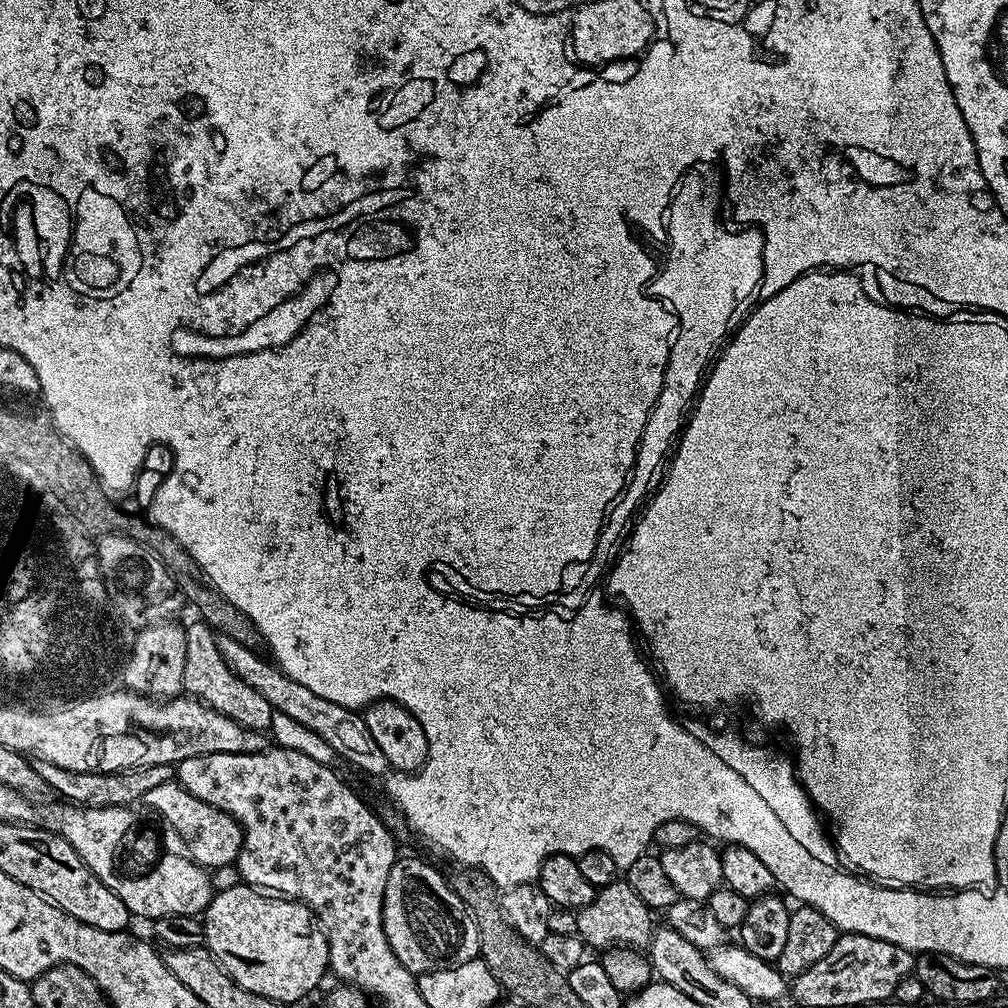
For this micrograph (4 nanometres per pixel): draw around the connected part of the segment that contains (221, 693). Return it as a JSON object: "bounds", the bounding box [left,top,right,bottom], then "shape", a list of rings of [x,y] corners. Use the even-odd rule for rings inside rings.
{"bounds":[183,619,273,732],"shape":[[[193,619],[192,625],[188,624],[186,636],[186,668],[183,682],[183,691],[189,697],[201,700],[203,704],[209,704],[214,710],[226,714],[234,722],[238,722],[243,728],[250,728],[254,732],[264,732],[272,727],[273,709],[254,686],[246,686],[230,666],[226,666],[226,658],[222,658],[222,650],[218,650],[218,636],[212,627],[203,620]]]}

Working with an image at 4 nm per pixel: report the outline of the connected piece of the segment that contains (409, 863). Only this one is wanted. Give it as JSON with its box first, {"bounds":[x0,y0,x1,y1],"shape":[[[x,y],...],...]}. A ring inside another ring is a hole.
{"bounds":[382,856,480,974],"shape":[[[416,856],[397,859],[390,874],[386,878],[386,894],[382,906],[382,926],[386,930],[386,942],[390,942],[390,950],[413,974],[446,970],[454,966],[462,966],[462,962],[477,959],[480,954],[478,930],[474,918],[469,915],[468,908],[458,898],[451,883],[432,864],[419,860]]]}

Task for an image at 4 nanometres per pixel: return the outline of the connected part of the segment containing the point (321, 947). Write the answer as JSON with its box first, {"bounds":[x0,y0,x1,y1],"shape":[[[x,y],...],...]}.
{"bounds":[202,882,329,1006],"shape":[[[241,882],[238,886],[234,886],[230,890],[222,890],[215,893],[208,907],[202,913],[202,921],[204,926],[203,943],[211,950],[213,956],[220,965],[226,970],[226,974],[230,978],[234,978],[234,982],[238,982],[238,986],[242,986],[242,990],[250,990],[250,994],[262,994],[262,998],[270,998],[282,1002],[285,1006],[292,1006],[295,1000],[300,1000],[303,996],[308,996],[320,984],[324,972],[329,971],[328,966],[328,939],[323,928],[320,927],[320,921],[316,915],[298,900],[290,900],[279,894],[269,894],[267,891],[261,890],[259,887]]]}

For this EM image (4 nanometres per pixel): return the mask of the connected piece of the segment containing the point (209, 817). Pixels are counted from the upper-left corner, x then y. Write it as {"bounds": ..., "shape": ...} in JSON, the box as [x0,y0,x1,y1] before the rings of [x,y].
{"bounds":[142,778,244,870],"shape":[[[173,778],[162,782],[162,786],[153,786],[145,794],[142,804],[150,811],[157,812],[188,843],[187,855],[201,868],[215,870],[227,864],[235,864],[236,855],[240,853],[244,841],[244,830],[240,821],[223,812],[221,808],[202,802],[202,798],[194,798],[194,794],[182,787],[179,780]]]}

